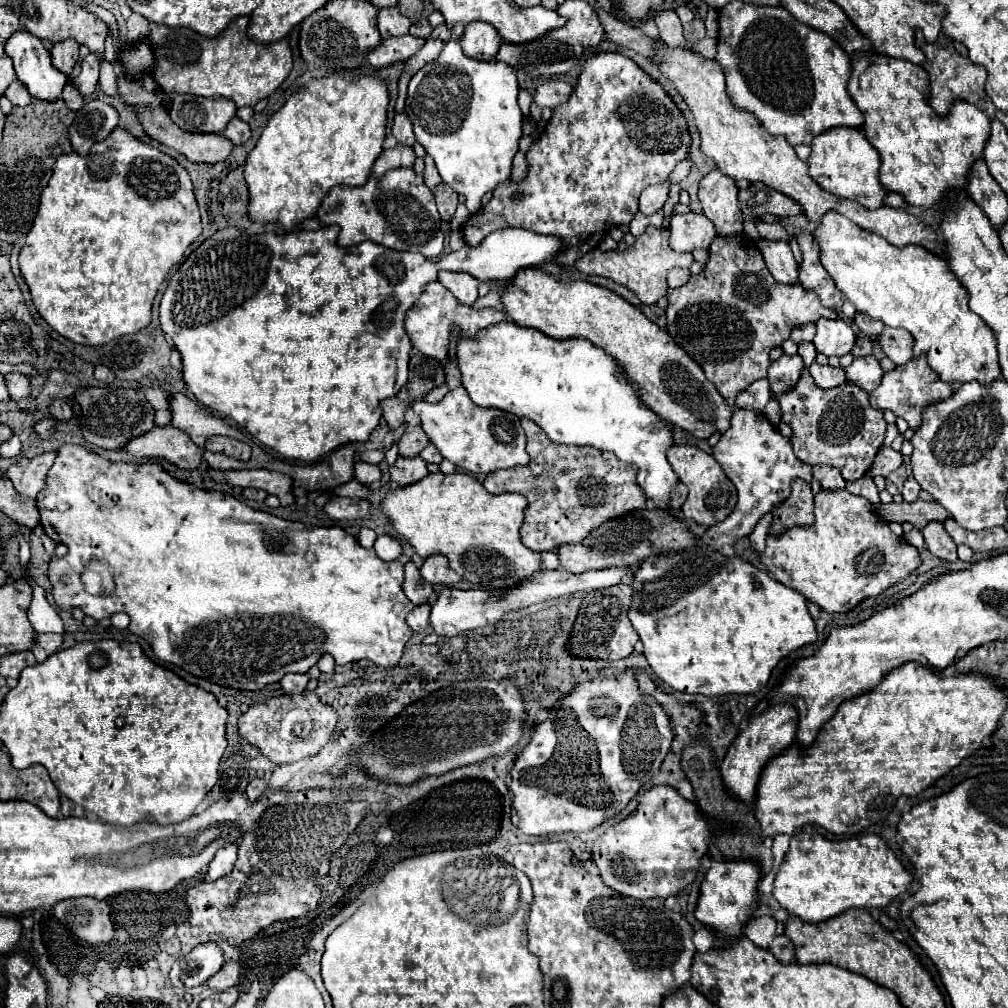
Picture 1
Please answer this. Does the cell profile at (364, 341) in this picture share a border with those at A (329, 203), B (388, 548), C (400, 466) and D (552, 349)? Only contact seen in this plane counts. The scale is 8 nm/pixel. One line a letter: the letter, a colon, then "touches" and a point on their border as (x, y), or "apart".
A: touches (376, 243)
B: apart
C: apart
D: apart

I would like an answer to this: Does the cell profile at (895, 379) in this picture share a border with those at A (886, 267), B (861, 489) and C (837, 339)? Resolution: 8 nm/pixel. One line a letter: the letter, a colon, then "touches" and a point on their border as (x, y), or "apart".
A: touches (933, 369)
B: apart
C: apart

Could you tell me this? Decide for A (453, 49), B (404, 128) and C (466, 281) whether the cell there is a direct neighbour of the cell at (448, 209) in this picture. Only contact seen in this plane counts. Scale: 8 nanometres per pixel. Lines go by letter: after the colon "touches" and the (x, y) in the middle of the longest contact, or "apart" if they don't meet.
A: touches (451, 187)
B: apart
C: apart

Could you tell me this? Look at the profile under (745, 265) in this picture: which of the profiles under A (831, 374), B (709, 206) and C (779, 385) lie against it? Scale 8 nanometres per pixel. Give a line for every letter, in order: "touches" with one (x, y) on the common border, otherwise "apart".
A: apart
B: touches (729, 235)
C: touches (767, 370)

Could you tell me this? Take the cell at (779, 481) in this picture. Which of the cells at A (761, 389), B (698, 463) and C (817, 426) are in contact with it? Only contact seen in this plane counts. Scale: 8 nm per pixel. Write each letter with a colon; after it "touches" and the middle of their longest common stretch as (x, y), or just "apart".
A: touches (748, 410)
B: touches (731, 482)
C: touches (797, 457)

